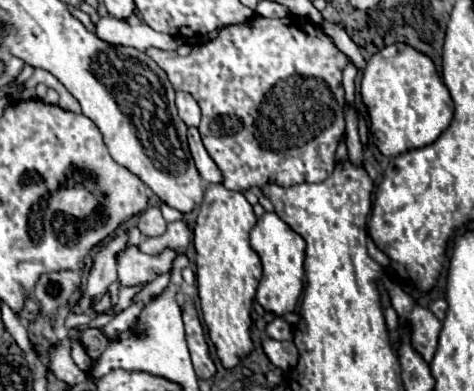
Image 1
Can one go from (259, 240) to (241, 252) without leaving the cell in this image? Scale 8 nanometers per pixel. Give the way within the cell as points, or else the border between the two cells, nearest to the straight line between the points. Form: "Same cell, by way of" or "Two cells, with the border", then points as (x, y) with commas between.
Two cells, with the border (255, 300), (256, 289), (262, 278), (263, 269), (258, 253), (250, 247), (249, 234), (254, 225), (256, 225), (257, 218)

